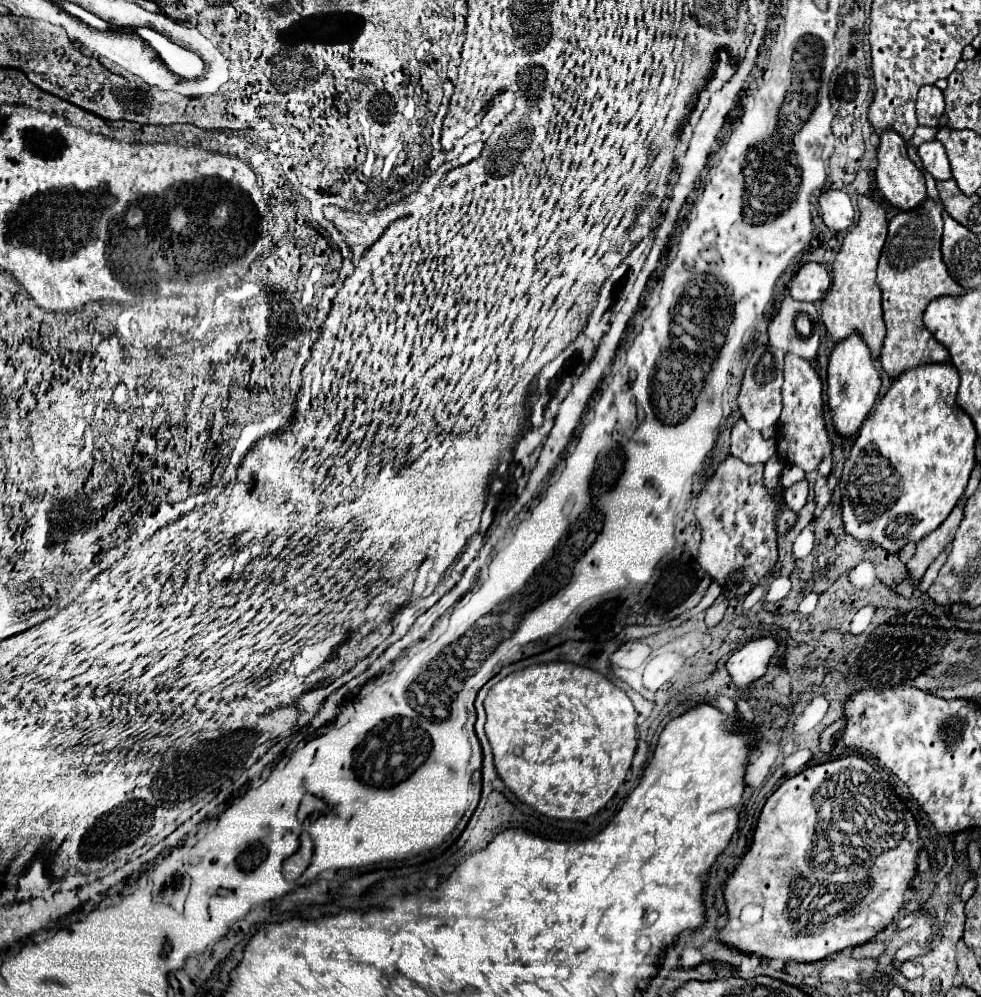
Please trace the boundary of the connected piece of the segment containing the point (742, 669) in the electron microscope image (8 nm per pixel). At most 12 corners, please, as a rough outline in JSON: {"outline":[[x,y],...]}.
{"outline":[[774,638],[736,650],[726,668],[740,690],[766,672]]}

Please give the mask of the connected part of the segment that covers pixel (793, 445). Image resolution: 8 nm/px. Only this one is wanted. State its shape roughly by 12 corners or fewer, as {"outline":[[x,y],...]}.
{"outline":[[786,354],[778,456],[812,472],[832,454],[822,380]]}

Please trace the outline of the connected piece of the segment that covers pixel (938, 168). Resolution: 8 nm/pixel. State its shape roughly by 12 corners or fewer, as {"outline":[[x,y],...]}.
{"outline":[[938,140],[918,148],[922,168],[934,180],[950,180],[950,162]]}

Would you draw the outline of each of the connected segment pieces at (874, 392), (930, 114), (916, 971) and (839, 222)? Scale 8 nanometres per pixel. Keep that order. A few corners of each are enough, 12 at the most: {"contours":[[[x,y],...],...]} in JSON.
{"contours":[[[860,334],[828,364],[828,410],[842,438],[870,414],[880,372]],[[922,86],[916,100],[918,124],[936,128],[944,112],[938,86]],[[904,962],[900,972],[908,980],[922,976],[920,962]],[[826,190],[822,220],[834,230],[854,222],[854,208],[844,190]]]}

